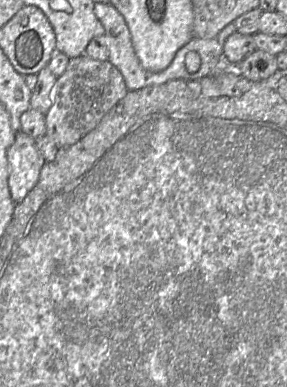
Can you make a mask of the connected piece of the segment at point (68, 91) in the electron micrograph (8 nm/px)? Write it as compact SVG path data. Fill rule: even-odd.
M86 55L70 58L64 73L56 79L52 102L45 114L46 135L57 147L67 147L79 141L84 135L94 129L103 116L111 110L128 92L120 71L108 60L100 61Z

